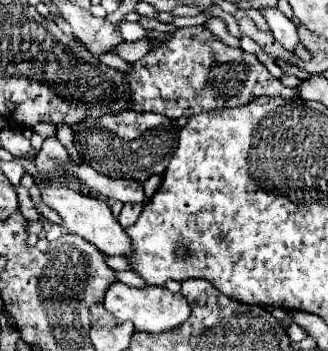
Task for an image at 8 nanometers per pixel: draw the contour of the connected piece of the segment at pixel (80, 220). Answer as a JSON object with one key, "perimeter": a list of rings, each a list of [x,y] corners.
{"perimeter":[[[49,186],[49,188],[45,188],[43,190],[43,200],[47,202],[49,208],[53,208],[63,218],[63,228],[67,232],[83,236],[87,242],[101,248],[101,252],[105,252],[107,256],[129,256],[133,252],[127,232],[117,222],[117,218],[113,216],[107,202],[103,202],[99,198],[85,196],[85,194],[75,192],[75,190],[69,190],[65,186]]]}

